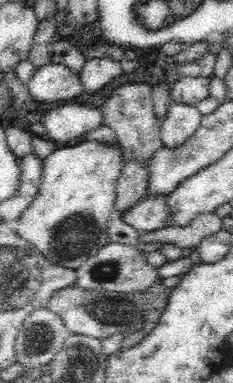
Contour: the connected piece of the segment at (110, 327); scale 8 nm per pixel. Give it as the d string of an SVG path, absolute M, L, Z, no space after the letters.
M157 276L157 280L149 288L132 293L101 289L83 290L79 285L73 284L54 292L46 307L63 319L71 334L81 334L103 340L117 334L117 332L121 333L127 328L129 329L138 318L143 318L144 322L145 317L143 316L145 316L145 313L157 310L162 314L164 308L168 305L168 298L173 290L173 288L163 285L163 279Z

